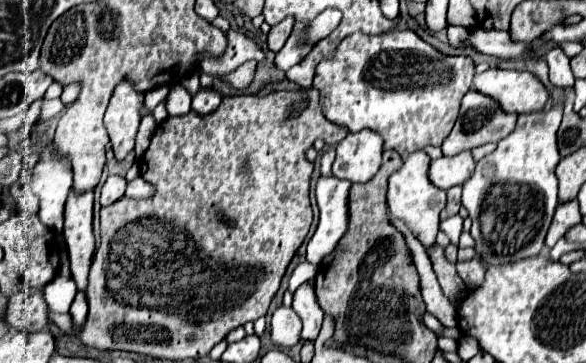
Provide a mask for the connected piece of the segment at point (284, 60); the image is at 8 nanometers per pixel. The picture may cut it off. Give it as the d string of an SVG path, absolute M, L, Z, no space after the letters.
M293 27L293 33L291 33L289 39L287 39L287 47L275 55L273 65L275 65L277 69L287 71L287 69L291 69L293 65L301 63L303 57L309 53L309 45L305 45L305 49L303 49L303 47L295 47L295 45L297 45L297 35L299 35L299 33L297 33L295 27Z

